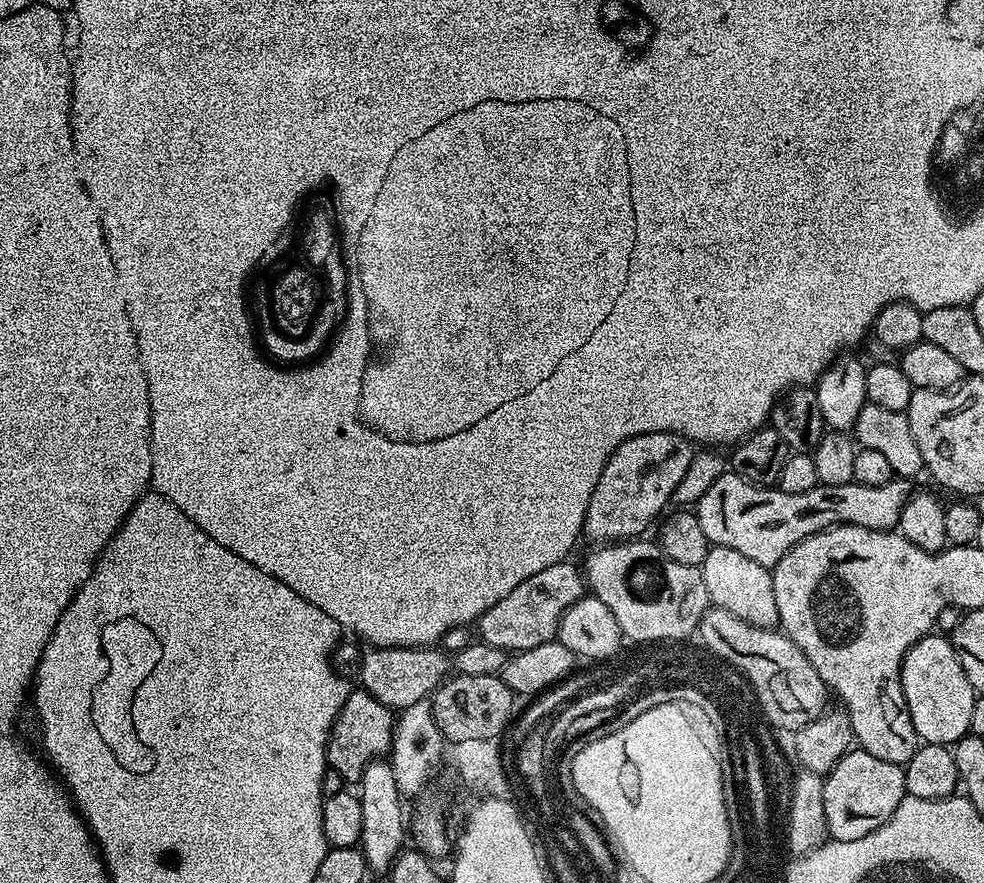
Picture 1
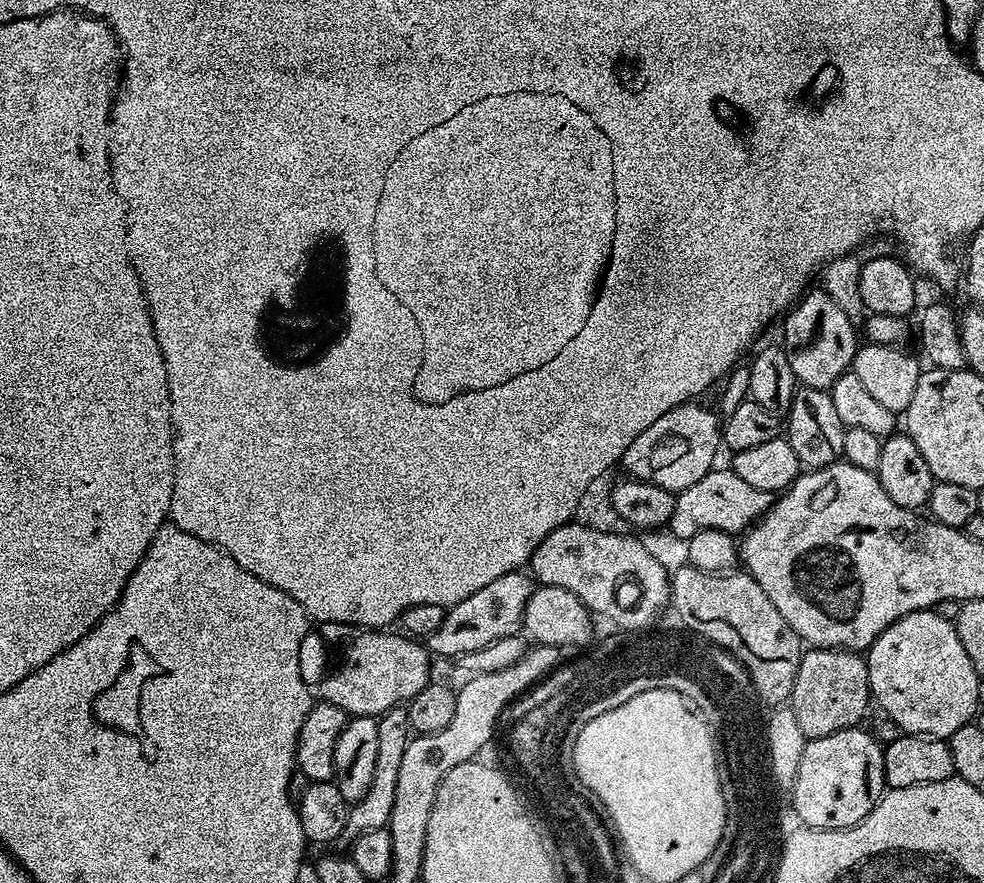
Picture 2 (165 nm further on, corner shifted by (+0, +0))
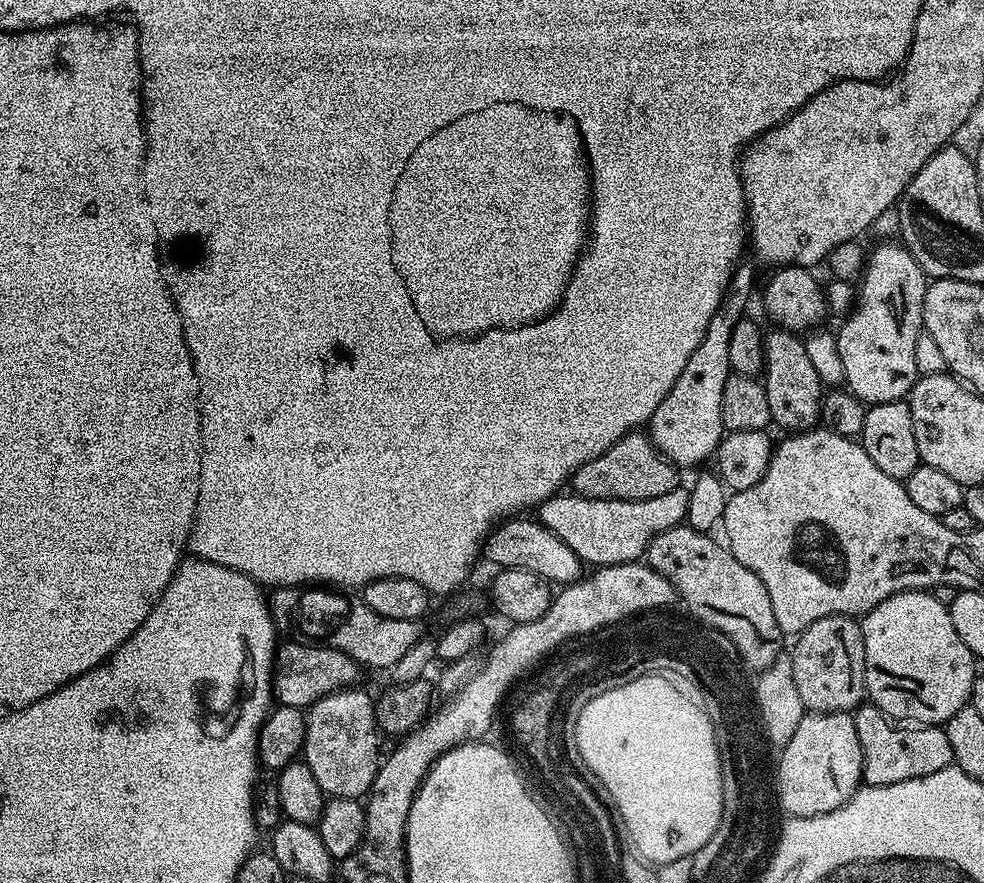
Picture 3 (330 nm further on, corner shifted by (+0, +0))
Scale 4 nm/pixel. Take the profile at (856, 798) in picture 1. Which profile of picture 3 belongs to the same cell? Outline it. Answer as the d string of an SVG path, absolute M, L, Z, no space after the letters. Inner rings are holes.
M808 712L802 722L798 722L798 730L794 730L794 738L783 745L776 765L777 794L779 807L788 811L792 818L798 816L817 816L830 810L838 810L861 787L864 775L864 759L862 746L858 742L856 718L852 712Z

